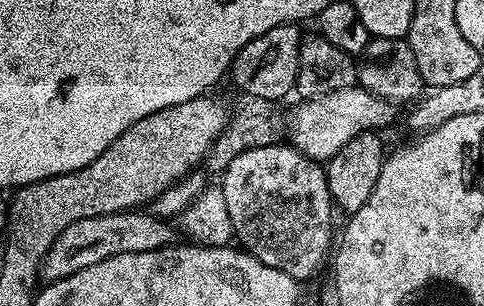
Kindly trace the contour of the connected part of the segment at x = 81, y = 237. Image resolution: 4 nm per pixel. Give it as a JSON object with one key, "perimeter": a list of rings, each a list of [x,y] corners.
{"perimeter":[[[132,208],[118,214],[73,220],[73,224],[69,224],[69,228],[65,228],[65,232],[53,240],[43,261],[42,281],[50,284],[65,276],[73,276],[73,272],[81,272],[81,268],[89,268],[89,264],[101,264],[101,260],[109,260],[109,256],[121,256],[125,252],[153,252],[176,245],[172,223],[154,212],[146,214],[145,211],[143,208]]]}

